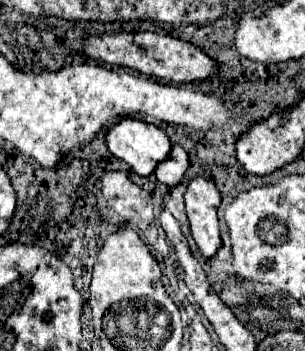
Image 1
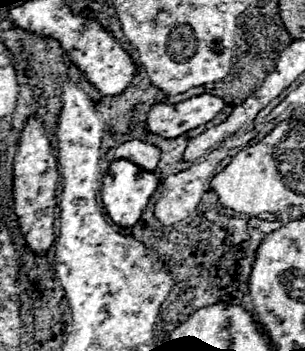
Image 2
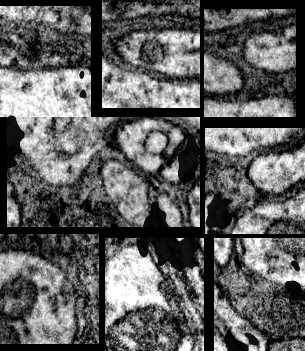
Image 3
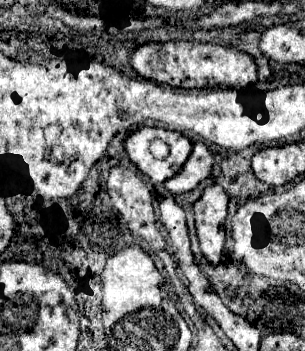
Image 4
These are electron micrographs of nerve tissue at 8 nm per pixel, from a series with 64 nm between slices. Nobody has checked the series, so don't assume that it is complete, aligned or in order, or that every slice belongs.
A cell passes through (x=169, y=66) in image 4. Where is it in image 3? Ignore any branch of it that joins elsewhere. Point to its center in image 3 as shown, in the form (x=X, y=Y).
(x=183, y=54)

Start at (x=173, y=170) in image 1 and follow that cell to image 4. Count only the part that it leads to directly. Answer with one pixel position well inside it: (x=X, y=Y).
(x=198, y=167)

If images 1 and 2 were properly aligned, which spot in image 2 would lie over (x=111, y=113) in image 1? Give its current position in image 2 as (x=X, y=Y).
(x=100, y=229)

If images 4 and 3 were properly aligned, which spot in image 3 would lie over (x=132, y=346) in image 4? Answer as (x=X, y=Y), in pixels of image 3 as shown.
(x=135, y=349)

